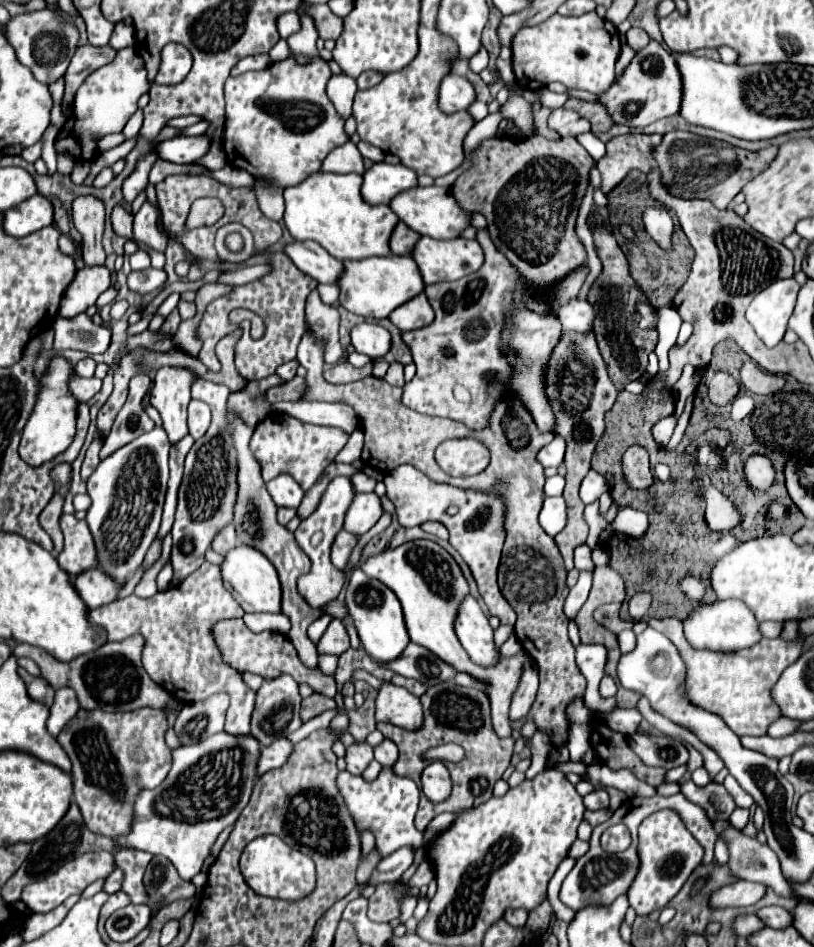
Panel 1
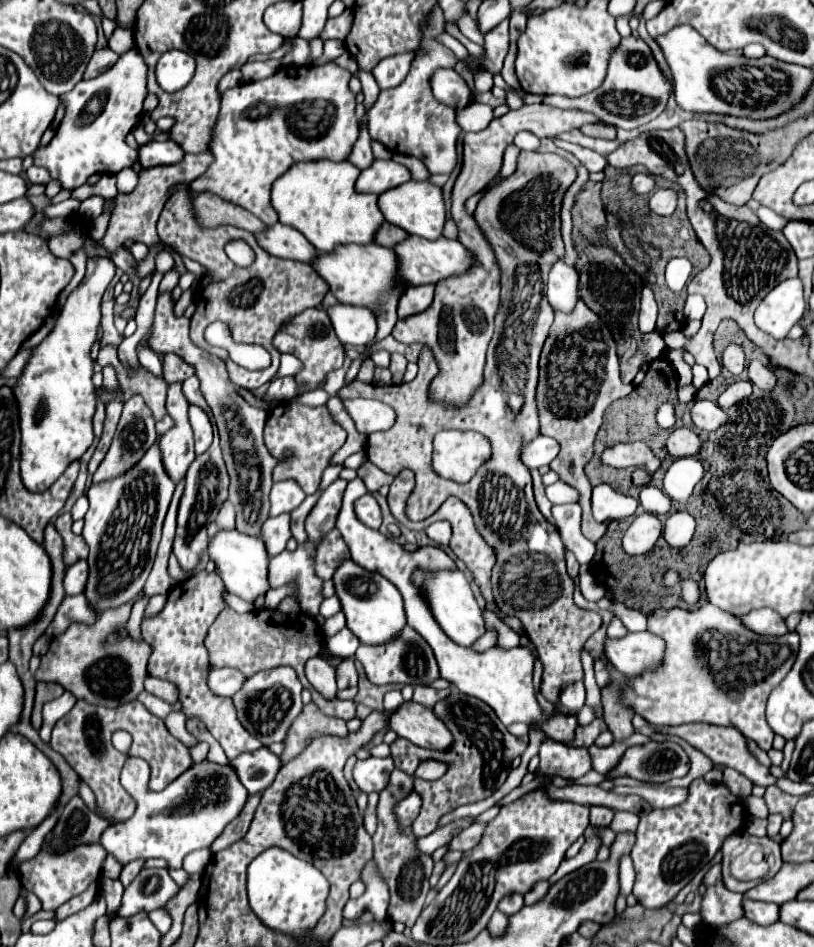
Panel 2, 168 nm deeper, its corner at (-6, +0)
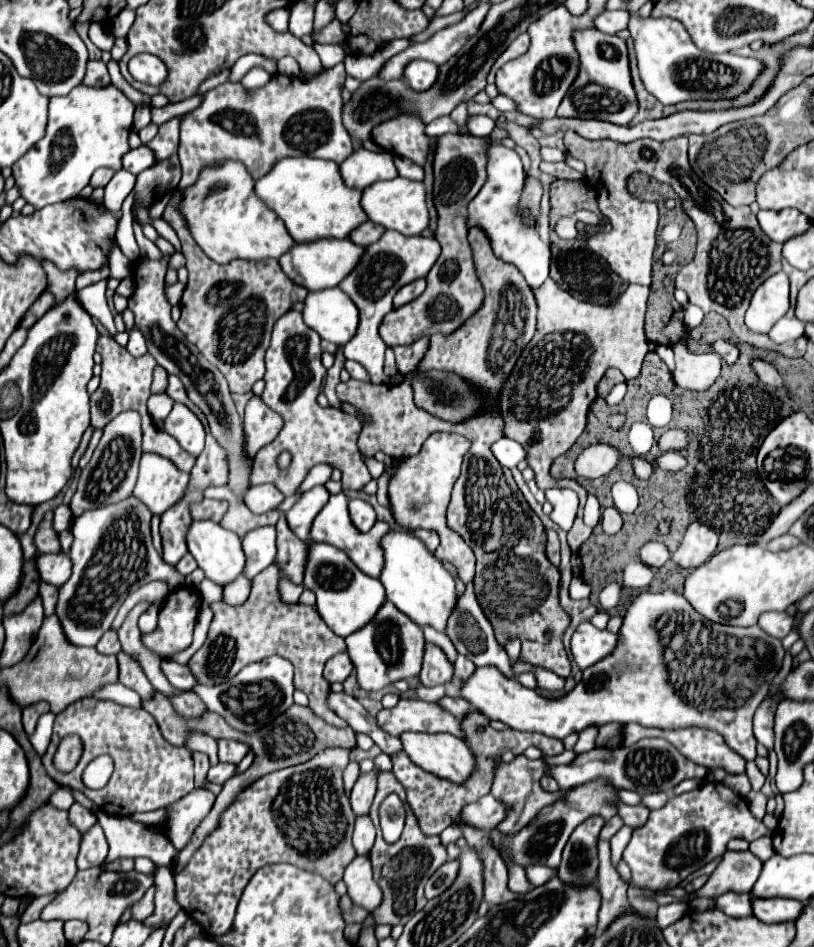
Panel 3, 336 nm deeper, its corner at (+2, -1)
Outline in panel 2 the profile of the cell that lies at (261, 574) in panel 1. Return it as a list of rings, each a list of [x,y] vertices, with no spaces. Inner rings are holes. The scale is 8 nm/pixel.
[[[220,531],[210,539],[208,547],[210,559],[216,563],[216,573],[222,577],[226,589],[232,595],[242,597],[248,603],[254,603],[260,595],[270,591],[268,583],[268,551],[264,549],[264,541],[258,537],[248,537],[238,531]]]

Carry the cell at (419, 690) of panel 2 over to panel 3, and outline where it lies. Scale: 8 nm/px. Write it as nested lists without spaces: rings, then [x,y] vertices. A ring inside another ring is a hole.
[[[442,698],[438,704],[444,710],[448,710],[450,714],[456,714],[456,718],[464,718],[464,714],[474,712],[472,704],[468,700],[464,700],[464,698]]]

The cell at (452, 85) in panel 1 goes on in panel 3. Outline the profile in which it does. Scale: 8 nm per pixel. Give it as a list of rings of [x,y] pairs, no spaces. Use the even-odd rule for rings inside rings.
[[[412,60],[404,66],[404,80],[414,90],[428,90],[438,76],[438,66],[428,60]]]

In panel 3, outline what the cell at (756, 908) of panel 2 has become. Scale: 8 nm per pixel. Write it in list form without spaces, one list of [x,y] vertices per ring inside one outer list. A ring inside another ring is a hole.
[[[720,894],[720,898],[714,898],[716,908],[732,918],[744,918],[752,916],[752,904],[750,894]]]

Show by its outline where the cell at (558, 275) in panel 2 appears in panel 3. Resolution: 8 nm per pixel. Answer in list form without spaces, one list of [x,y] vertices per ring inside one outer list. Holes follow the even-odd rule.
[[[494,144],[488,148],[486,174],[488,178],[482,190],[468,206],[468,228],[484,230],[496,258],[504,258],[504,262],[516,266],[528,286],[536,288],[548,278],[550,272],[550,244],[542,240],[538,226],[532,224],[532,216],[524,216],[520,208],[520,194],[524,188],[522,162],[512,148]]]

